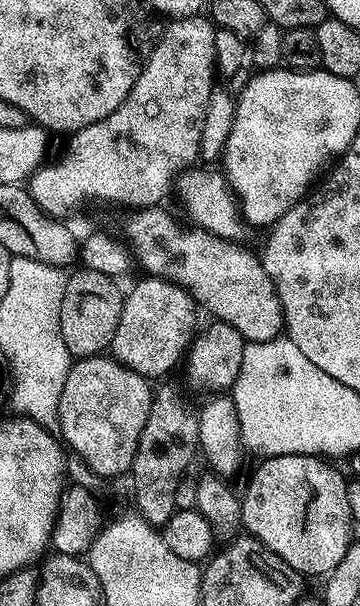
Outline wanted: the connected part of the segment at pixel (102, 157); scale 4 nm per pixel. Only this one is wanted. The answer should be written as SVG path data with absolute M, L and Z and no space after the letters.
M208 17L174 18L162 29L151 56L139 72L127 100L99 124L72 131L65 151L54 162L46 161L27 179L27 189L34 204L44 215L65 220L80 208L81 202L110 202L113 206L157 208L169 193L174 193L179 179L198 161L200 133L209 98L215 89L215 36L217 30Z

